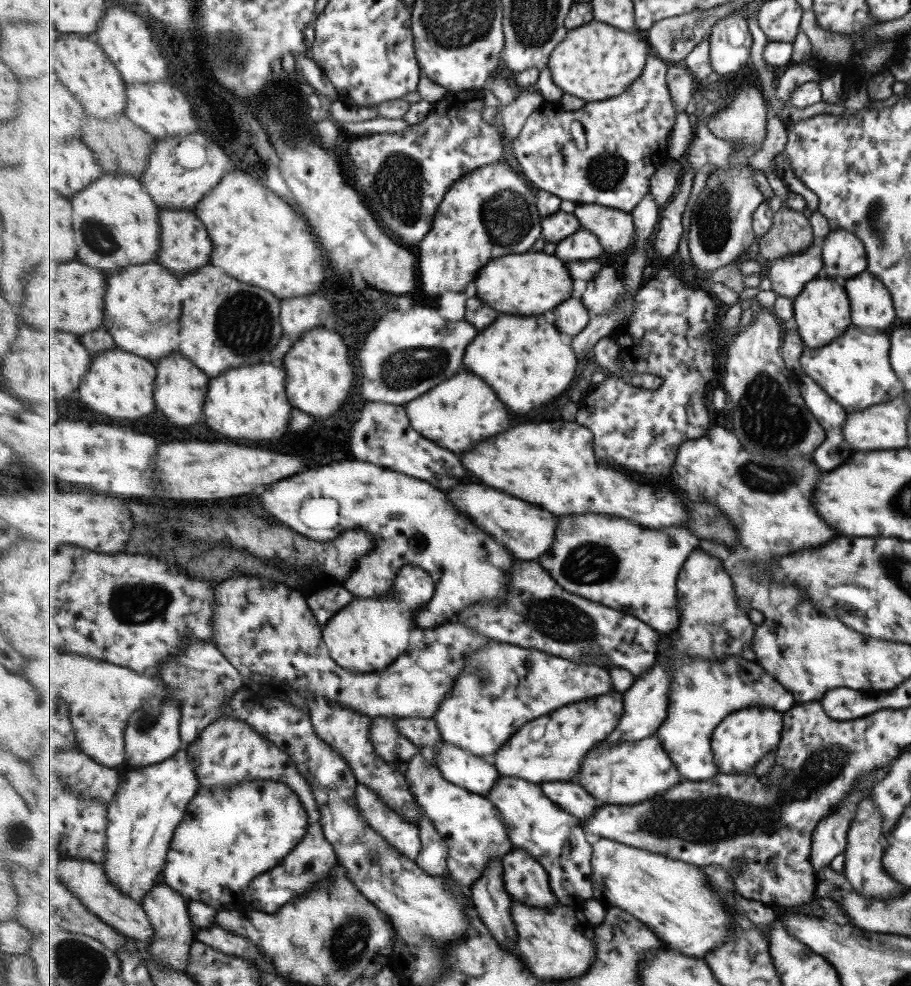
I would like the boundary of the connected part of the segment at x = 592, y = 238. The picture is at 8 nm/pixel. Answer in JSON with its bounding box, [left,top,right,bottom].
[557,227,604,261]

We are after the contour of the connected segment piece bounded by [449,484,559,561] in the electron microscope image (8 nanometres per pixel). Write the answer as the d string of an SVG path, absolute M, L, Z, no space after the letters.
M467 484L467 486L453 488L449 496L453 498L455 506L467 516L471 516L483 531L487 530L487 533L499 542L503 540L503 544L517 556L518 560L523 558L523 561L537 561L555 544L559 516L553 512L537 508L535 504L519 500L511 494L501 494L491 486L487 486L485 492L483 484Z

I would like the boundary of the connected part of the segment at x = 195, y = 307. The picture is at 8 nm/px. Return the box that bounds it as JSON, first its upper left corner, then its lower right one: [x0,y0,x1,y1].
[179,264,285,378]

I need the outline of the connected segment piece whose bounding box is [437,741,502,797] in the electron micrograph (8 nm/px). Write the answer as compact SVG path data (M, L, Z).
M444 741L437 753L437 767L447 780L481 796L487 797L487 792L497 786L502 776L490 761L455 744Z

